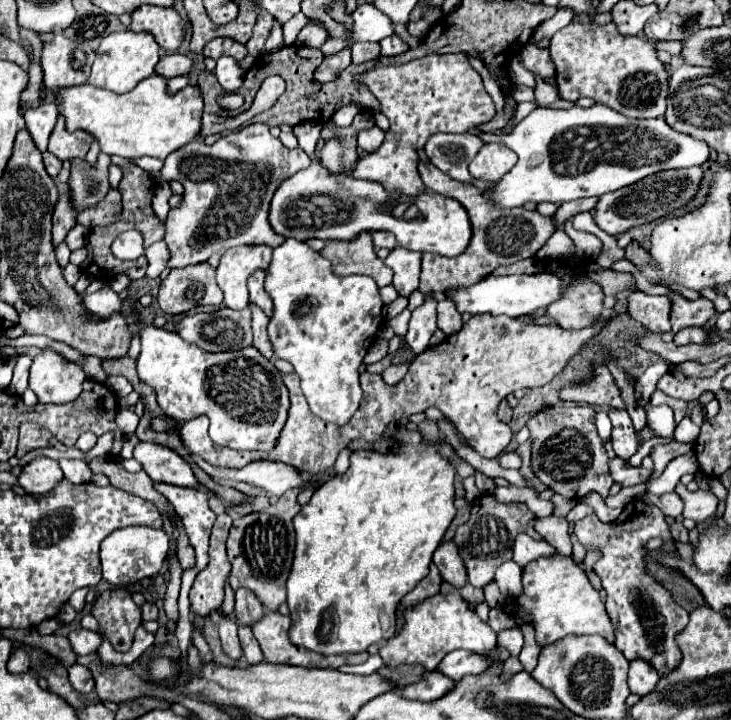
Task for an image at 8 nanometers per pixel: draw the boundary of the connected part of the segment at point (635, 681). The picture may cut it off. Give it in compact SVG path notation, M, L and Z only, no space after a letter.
M634 660L630 662L630 672L628 672L628 688L632 694L646 696L650 694L658 684L656 670L650 664L644 664L644 660Z

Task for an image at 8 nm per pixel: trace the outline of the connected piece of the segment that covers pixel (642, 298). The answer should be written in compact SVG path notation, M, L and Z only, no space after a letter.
M638 290L628 294L628 316L652 332L664 334L670 330L668 308L670 304L666 296L648 296Z

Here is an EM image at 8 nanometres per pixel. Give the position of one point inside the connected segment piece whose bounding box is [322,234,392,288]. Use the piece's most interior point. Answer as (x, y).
(358, 257)

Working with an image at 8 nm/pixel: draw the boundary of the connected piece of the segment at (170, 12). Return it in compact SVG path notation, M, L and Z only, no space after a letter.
M144 6L132 14L132 32L148 32L162 50L176 50L184 38L184 20L174 8Z

